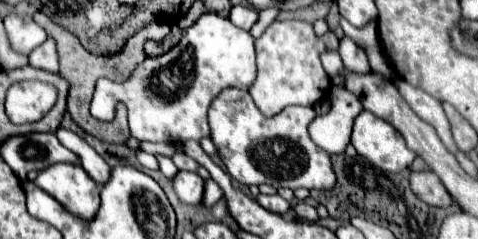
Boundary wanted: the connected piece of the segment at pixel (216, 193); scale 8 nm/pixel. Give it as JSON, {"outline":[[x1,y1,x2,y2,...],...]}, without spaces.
{"outline":[[208,179,208,181,206,181,206,191,204,191,204,201,202,201,202,203,204,203,206,207,212,207,212,205,216,205,216,203,222,199,222,195,224,195,224,193,222,193,222,189,218,187,218,183,216,183,214,179]]}

